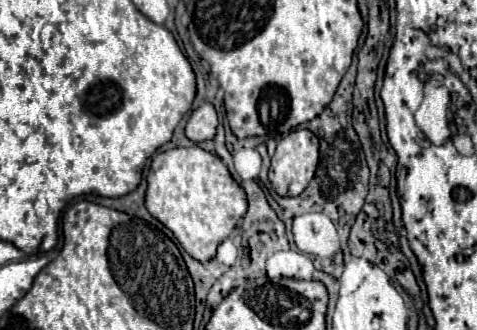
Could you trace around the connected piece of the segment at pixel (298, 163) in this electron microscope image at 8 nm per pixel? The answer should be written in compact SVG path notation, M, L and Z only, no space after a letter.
M303 128L293 130L285 136L271 158L269 182L279 196L299 196L319 164L319 140L317 136Z

